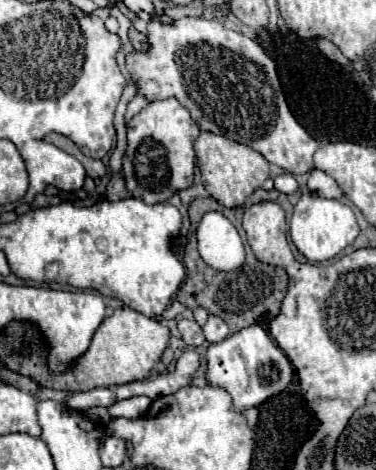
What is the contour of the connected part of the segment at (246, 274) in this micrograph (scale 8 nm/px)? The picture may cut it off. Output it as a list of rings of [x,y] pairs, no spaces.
[[[195,198],[189,206],[191,228],[189,228],[189,234],[187,234],[189,242],[185,246],[185,258],[183,258],[185,268],[187,268],[187,280],[179,288],[177,300],[183,306],[189,306],[189,308],[203,306],[209,314],[221,316],[227,322],[231,332],[237,332],[237,330],[241,330],[245,326],[251,326],[251,324],[257,324],[265,314],[269,314],[271,318],[277,316],[281,300],[287,294],[287,282],[289,282],[287,272],[283,268],[279,270],[275,266],[259,262],[253,256],[251,250],[247,252],[247,262],[245,262],[243,270],[237,270],[237,272],[217,272],[211,266],[207,266],[203,262],[203,258],[199,256],[197,244],[195,244],[195,230],[197,230],[197,224],[199,224],[201,216],[209,210],[225,210],[225,208],[213,198]]]

